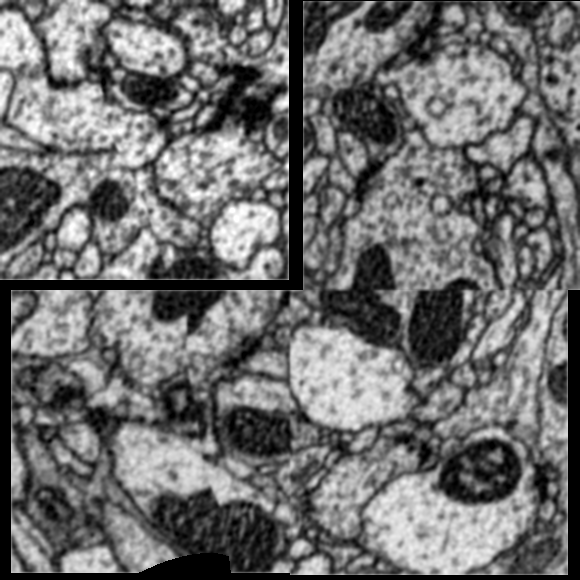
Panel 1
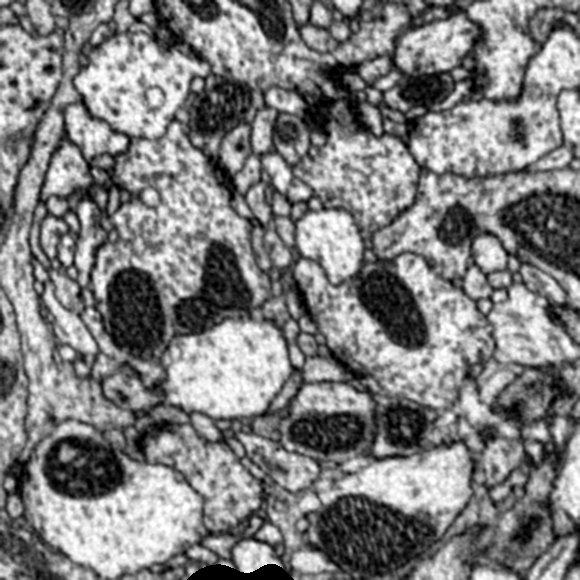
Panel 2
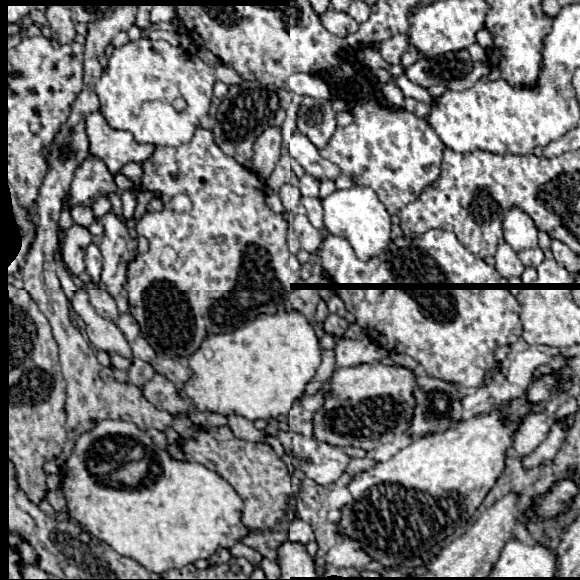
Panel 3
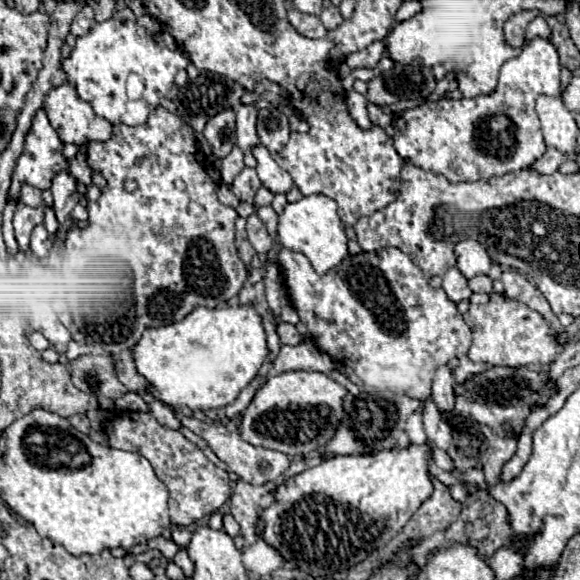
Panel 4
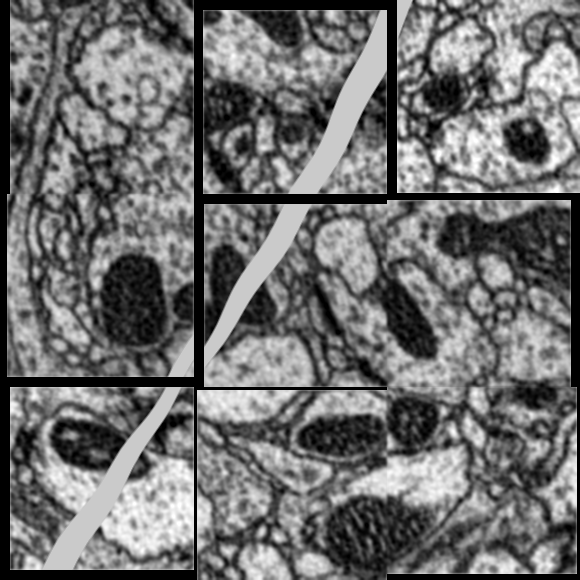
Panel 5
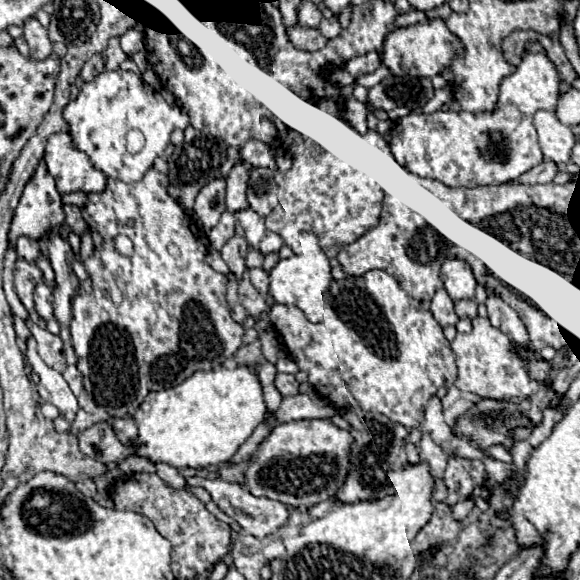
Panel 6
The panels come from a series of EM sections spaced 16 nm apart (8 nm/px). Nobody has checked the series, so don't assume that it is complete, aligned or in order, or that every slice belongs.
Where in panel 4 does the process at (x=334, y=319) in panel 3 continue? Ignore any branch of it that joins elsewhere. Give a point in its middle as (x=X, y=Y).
(x=288, y=335)

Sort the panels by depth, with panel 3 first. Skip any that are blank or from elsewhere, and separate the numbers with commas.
3, 1, 2, 6, 5, 4

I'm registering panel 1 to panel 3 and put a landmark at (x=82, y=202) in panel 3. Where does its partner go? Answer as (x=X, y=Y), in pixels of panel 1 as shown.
(x=535, y=203)

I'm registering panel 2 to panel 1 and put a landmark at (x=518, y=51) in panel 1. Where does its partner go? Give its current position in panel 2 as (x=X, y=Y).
(x=82, y=40)

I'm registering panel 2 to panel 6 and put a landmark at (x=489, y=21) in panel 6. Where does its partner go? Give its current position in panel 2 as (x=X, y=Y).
(x=513, y=3)

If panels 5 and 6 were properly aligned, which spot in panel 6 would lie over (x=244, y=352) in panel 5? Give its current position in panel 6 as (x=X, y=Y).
(x=195, y=388)

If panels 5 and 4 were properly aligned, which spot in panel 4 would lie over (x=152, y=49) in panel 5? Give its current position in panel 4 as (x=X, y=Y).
(x=142, y=46)

